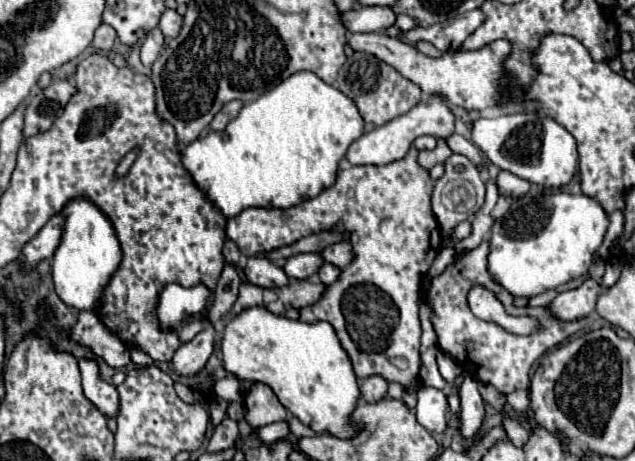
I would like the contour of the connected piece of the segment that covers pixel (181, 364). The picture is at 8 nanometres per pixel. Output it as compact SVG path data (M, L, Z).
M206 328L200 334L196 334L196 338L192 342L182 344L172 358L174 372L178 376L186 376L186 378L198 376L204 370L210 354L214 350L214 336L216 336L216 330Z

